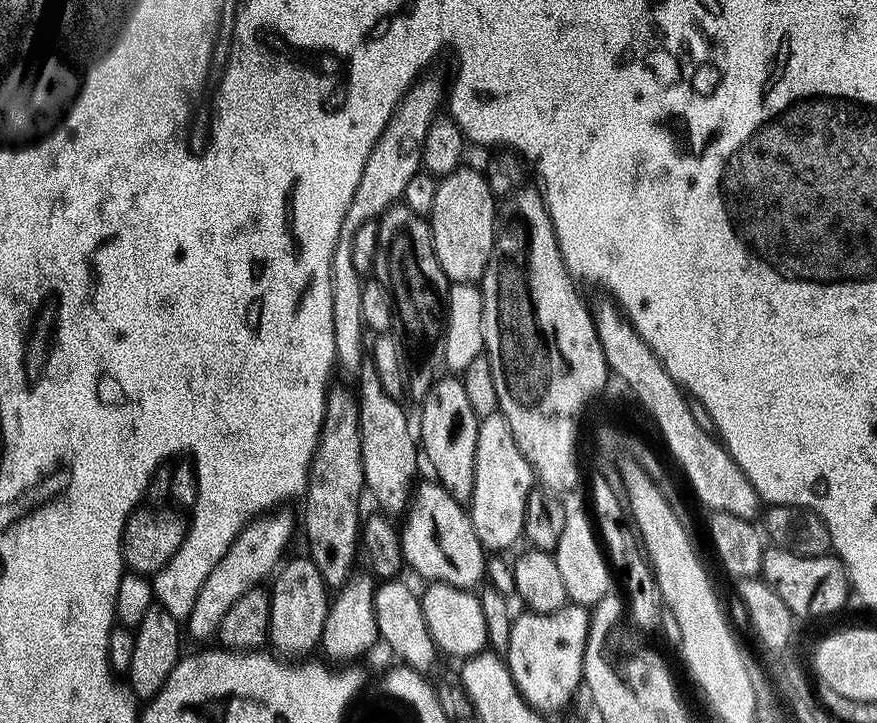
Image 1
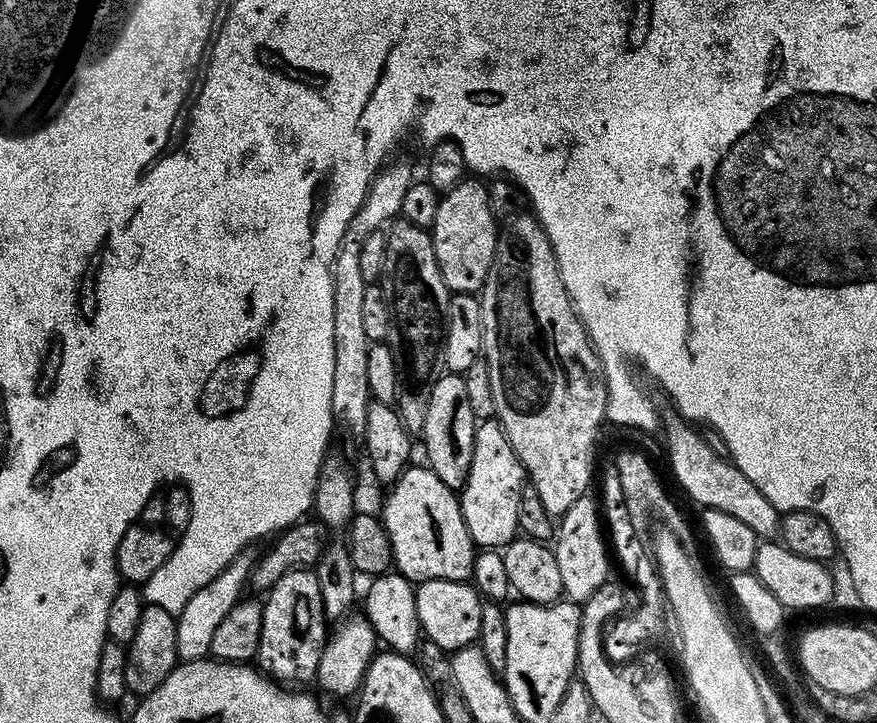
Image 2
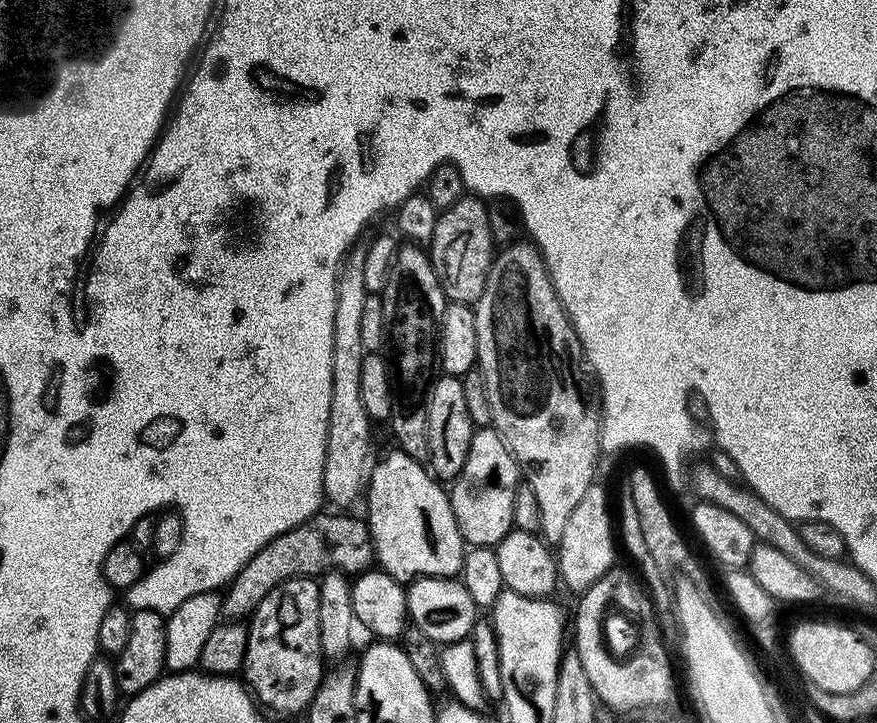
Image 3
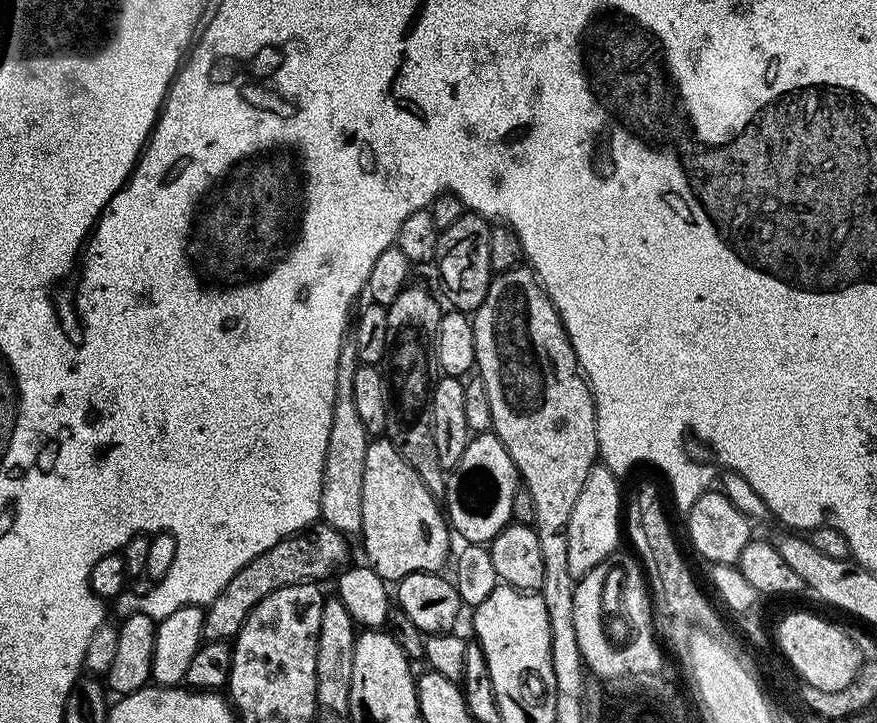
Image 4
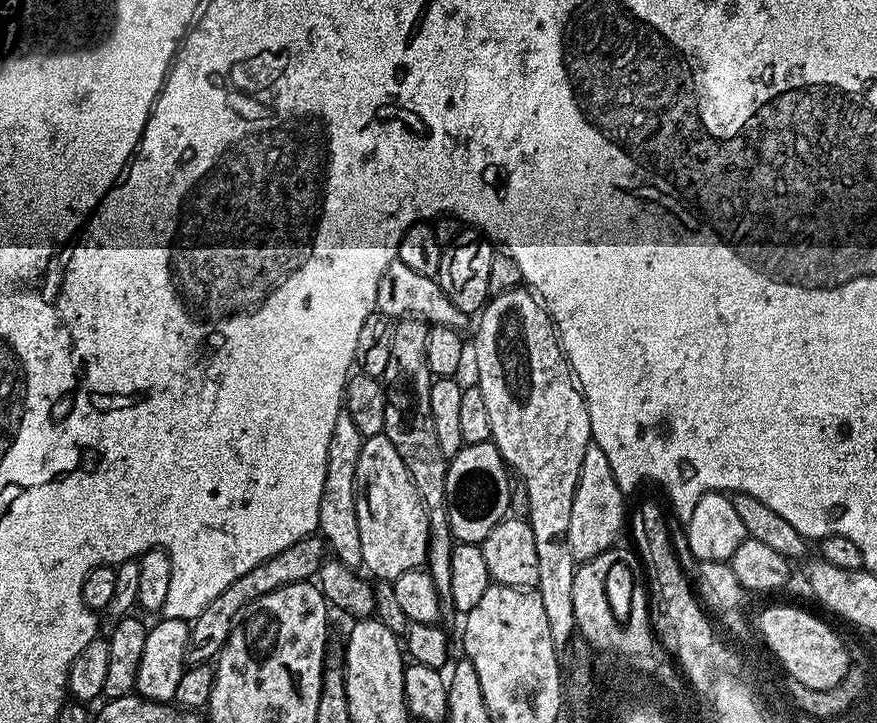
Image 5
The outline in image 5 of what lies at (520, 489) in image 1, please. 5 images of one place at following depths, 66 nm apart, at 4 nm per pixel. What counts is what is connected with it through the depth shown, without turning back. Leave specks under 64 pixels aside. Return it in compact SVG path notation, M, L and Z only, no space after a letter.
M491 440L477 444L465 444L457 456L449 459L448 473L446 474L446 507L453 537L459 543L480 545L486 538L486 534L490 534L490 530L494 530L496 523L509 515L508 503L513 481L508 480L508 476L510 477L510 469Z

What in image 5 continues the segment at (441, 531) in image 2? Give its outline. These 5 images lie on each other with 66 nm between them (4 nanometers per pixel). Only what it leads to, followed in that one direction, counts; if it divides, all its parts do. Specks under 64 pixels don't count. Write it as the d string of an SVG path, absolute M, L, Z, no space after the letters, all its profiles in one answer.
M385 436L365 439L362 454L358 454L356 467L356 509L358 510L358 534L362 537L362 565L373 572L376 580L396 581L410 570L420 568L428 559L428 523L426 510L418 498L418 490L402 462L398 450Z

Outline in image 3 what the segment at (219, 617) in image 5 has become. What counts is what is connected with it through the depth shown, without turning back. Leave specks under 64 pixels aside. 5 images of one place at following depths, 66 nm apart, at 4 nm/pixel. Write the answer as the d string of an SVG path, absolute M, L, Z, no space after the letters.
M321 510L311 516L306 522L286 530L286 534L278 534L223 589L222 612L229 620L243 621L251 617L256 607L278 586L288 580L297 578L319 578L326 572L333 570L345 574L359 574L367 572L373 567L376 559L374 542L368 529L367 519L352 514L333 514L331 511Z

